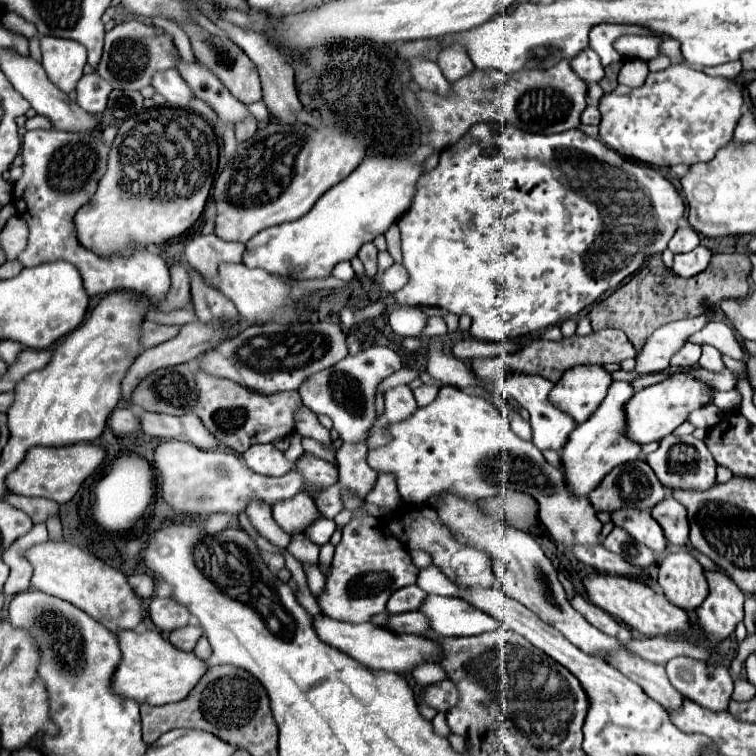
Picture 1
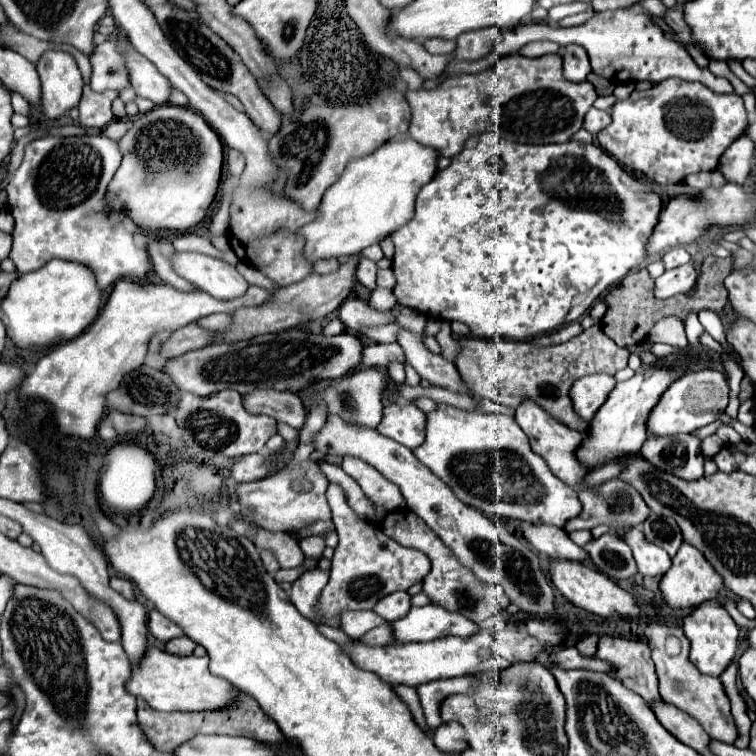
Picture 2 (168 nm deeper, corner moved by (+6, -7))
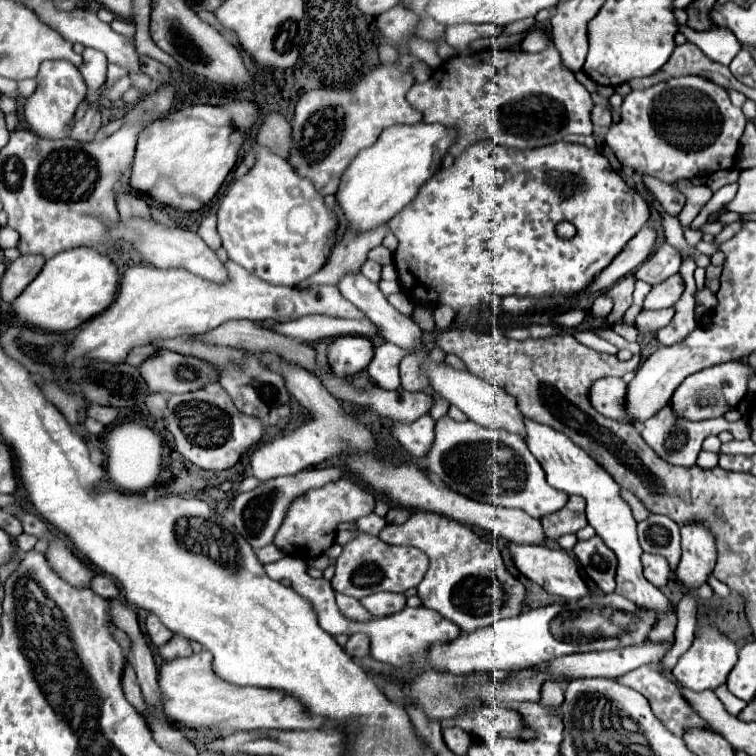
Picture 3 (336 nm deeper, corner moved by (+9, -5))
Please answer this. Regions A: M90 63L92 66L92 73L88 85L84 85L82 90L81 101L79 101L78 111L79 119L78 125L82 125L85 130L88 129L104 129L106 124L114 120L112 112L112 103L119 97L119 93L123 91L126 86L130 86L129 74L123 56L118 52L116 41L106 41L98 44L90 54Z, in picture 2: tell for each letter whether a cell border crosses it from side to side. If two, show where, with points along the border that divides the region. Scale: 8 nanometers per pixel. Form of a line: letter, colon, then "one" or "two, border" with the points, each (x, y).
A: two, border (87, 85), (95, 91), (114, 89), (118, 93)

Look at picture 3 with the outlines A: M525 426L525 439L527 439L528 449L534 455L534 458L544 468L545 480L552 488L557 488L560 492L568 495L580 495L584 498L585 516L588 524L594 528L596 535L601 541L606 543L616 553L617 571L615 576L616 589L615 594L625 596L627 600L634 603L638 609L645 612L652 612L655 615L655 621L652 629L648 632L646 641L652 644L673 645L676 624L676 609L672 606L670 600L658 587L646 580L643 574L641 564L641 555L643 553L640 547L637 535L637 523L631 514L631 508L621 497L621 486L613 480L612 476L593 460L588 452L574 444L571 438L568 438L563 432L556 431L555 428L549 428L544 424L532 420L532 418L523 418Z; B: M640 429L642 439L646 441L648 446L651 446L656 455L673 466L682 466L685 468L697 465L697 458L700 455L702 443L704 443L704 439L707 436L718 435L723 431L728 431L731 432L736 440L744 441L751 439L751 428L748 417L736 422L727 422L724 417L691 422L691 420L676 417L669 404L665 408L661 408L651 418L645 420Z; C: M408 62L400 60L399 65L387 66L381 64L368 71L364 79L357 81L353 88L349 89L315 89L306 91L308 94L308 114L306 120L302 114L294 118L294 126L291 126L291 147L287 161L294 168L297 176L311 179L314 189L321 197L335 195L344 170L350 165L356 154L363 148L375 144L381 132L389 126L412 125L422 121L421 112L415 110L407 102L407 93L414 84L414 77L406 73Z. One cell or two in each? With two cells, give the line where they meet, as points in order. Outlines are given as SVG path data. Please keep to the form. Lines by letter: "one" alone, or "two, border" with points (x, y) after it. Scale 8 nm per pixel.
A: one
B: one
C: one

